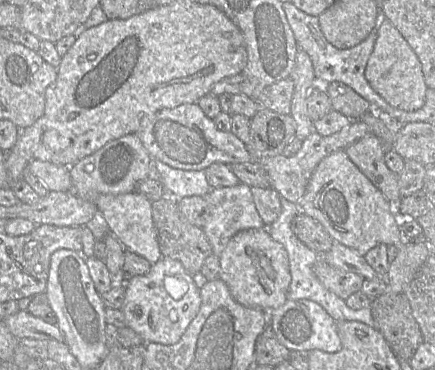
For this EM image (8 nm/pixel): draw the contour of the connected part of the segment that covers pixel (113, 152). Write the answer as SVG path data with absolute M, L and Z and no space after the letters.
M127 134L112 140L69 167L72 186L69 192L78 198L94 202L102 194L126 194L135 191L136 184L151 177L152 157L137 134Z

